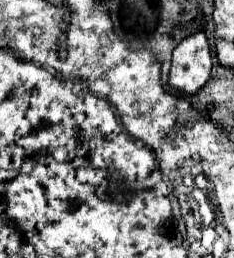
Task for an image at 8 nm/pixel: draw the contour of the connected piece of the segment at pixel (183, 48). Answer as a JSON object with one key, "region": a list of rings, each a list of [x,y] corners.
{"region":[[[203,31],[183,39],[173,51],[171,71],[169,71],[169,85],[187,93],[195,95],[211,75],[211,47]]]}

